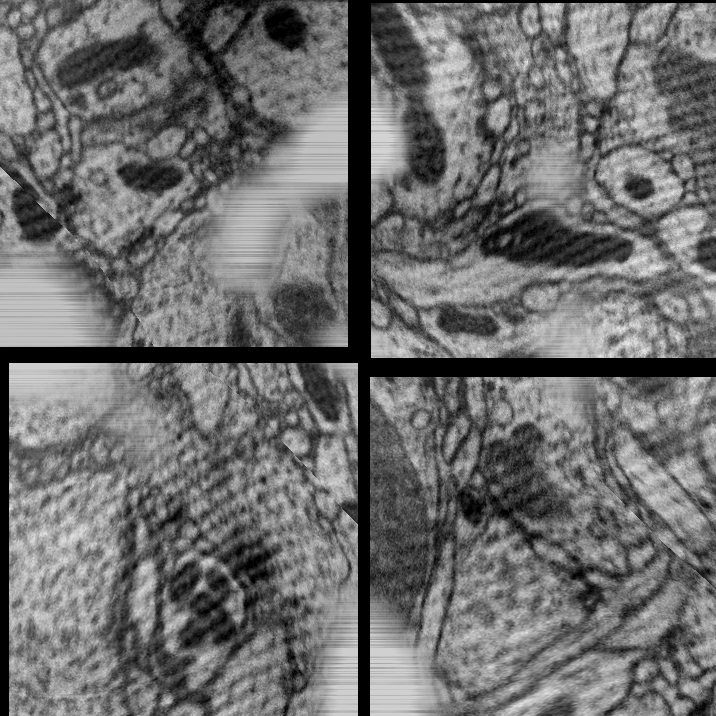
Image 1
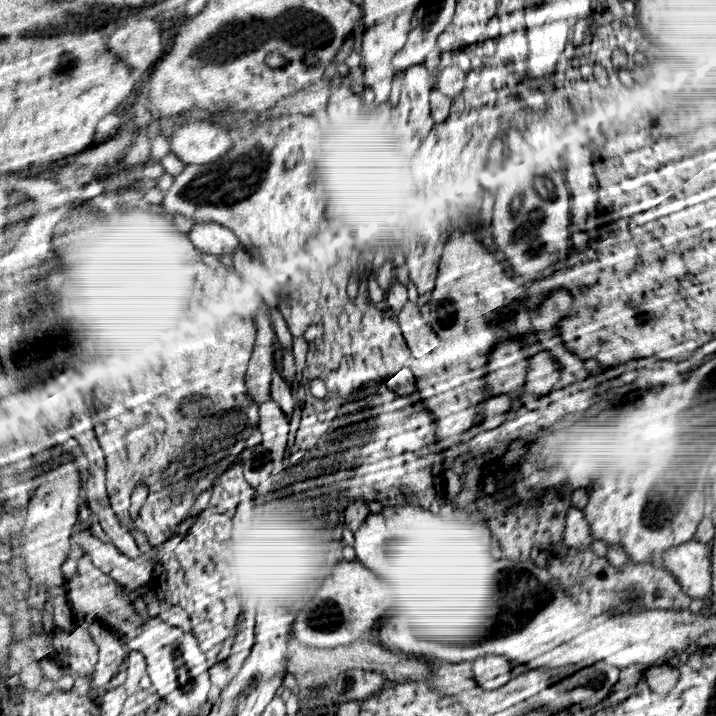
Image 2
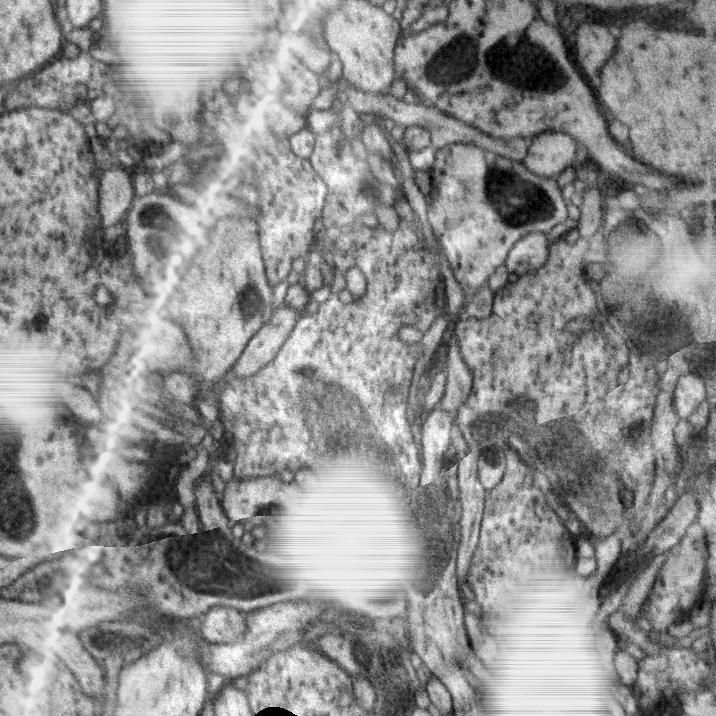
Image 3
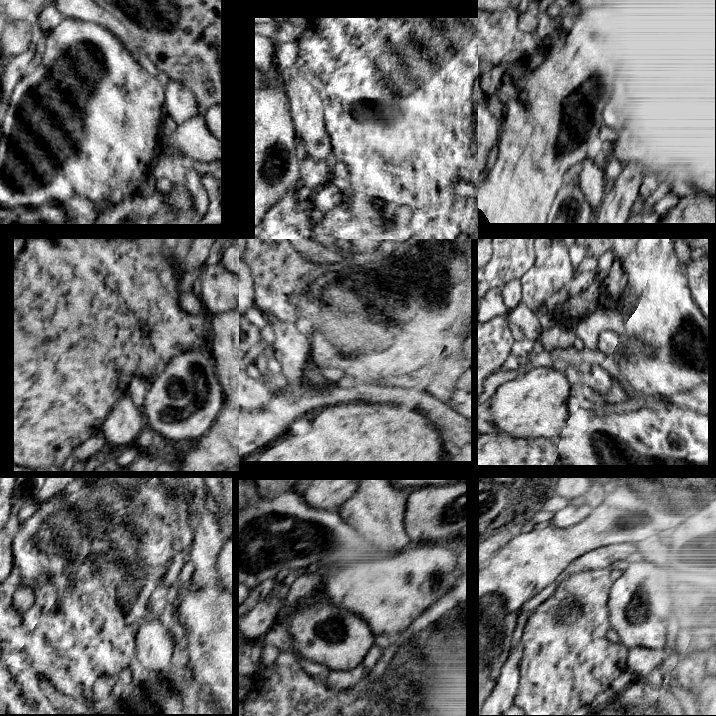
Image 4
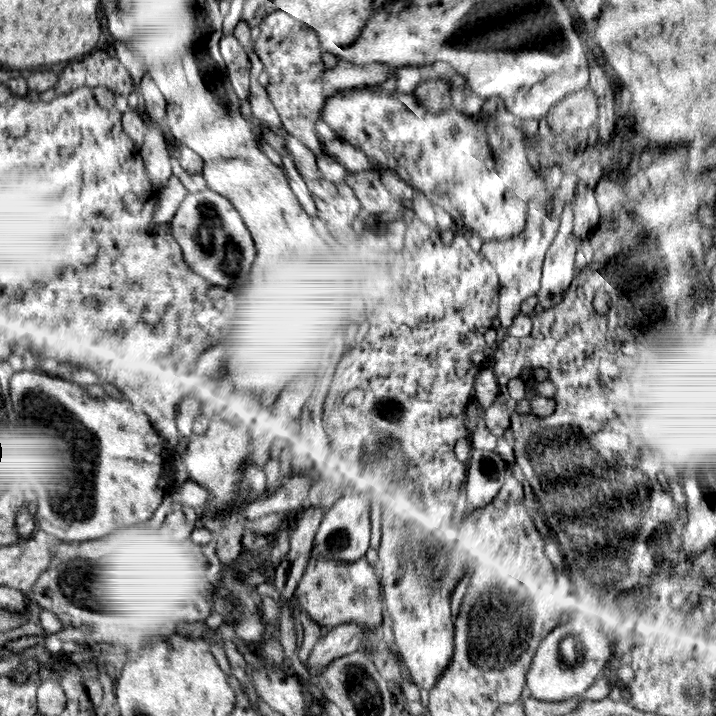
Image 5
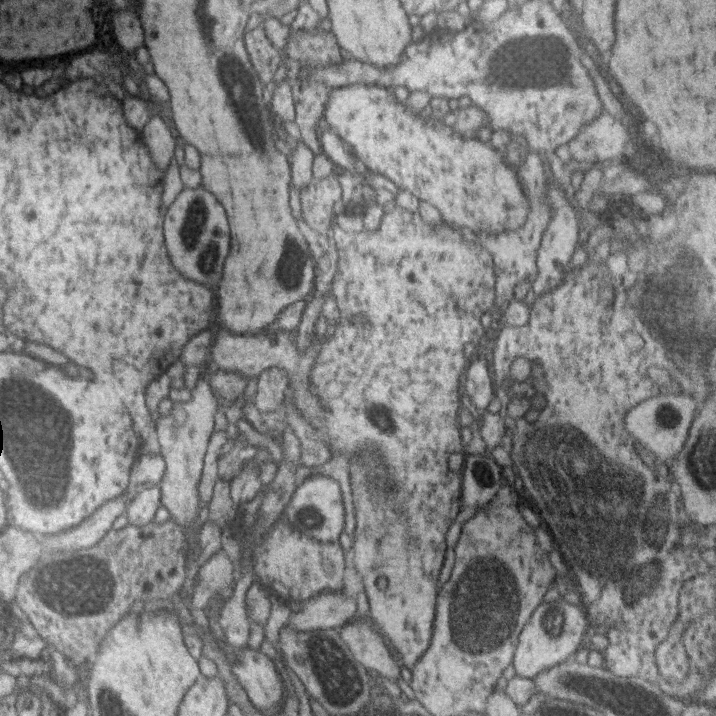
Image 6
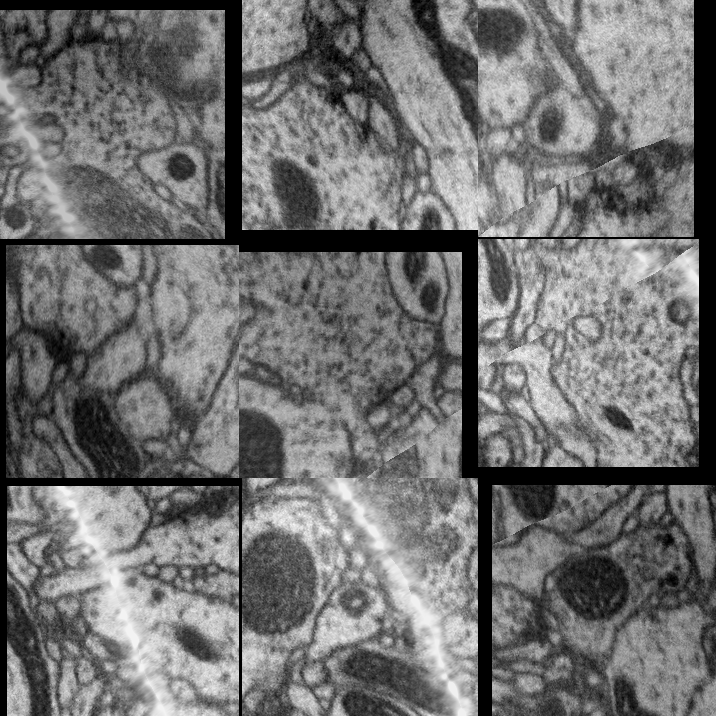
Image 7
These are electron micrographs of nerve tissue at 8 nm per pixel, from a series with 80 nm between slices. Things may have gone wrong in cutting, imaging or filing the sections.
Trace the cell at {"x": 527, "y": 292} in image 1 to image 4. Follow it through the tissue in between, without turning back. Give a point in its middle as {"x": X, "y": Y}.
{"x": 331, "y": 489}

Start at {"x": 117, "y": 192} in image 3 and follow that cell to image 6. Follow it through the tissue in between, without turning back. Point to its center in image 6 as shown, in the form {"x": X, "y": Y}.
{"x": 156, "y": 133}

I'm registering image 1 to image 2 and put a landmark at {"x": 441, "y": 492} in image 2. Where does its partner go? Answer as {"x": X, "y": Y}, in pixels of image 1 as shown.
{"x": 606, "y": 134}

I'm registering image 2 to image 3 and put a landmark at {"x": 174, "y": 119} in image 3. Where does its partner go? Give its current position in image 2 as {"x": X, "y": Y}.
{"x": 539, "y": 75}

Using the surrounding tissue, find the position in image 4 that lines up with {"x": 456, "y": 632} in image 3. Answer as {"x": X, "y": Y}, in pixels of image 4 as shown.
{"x": 550, "y": 566}

